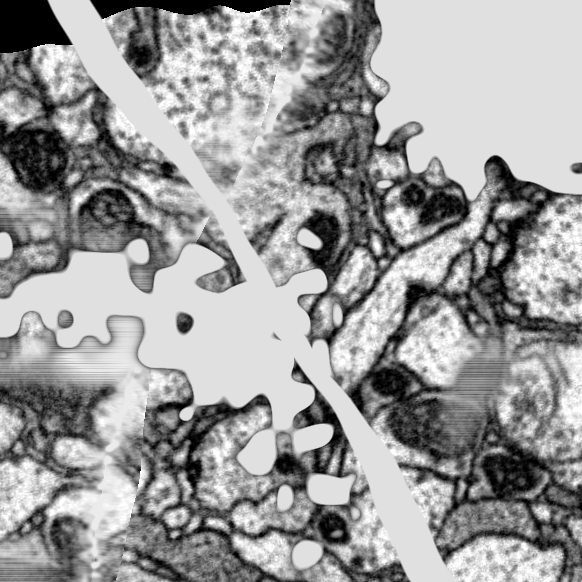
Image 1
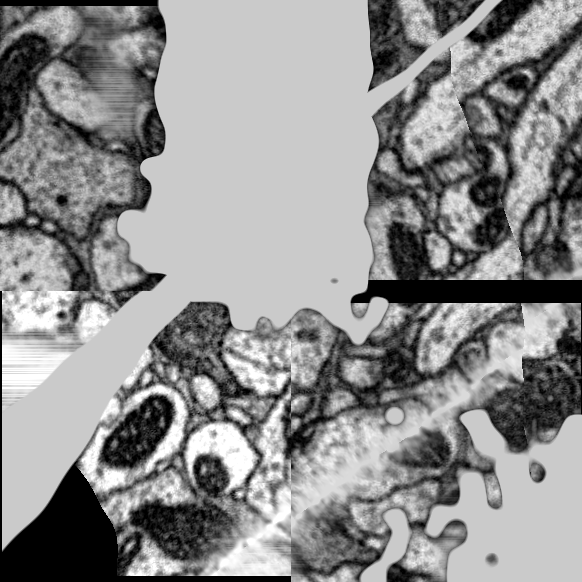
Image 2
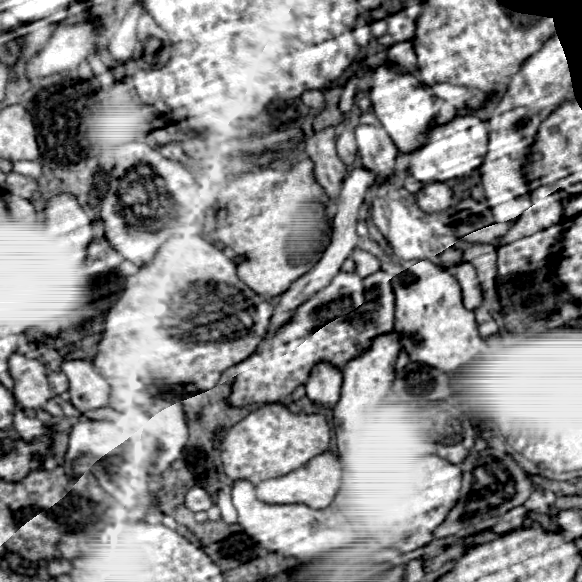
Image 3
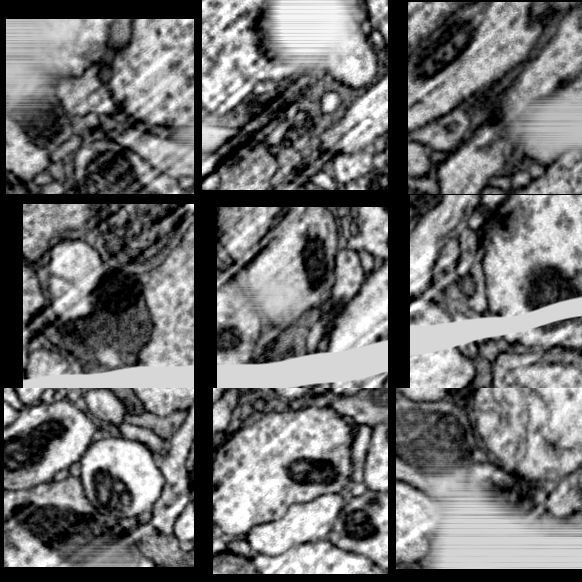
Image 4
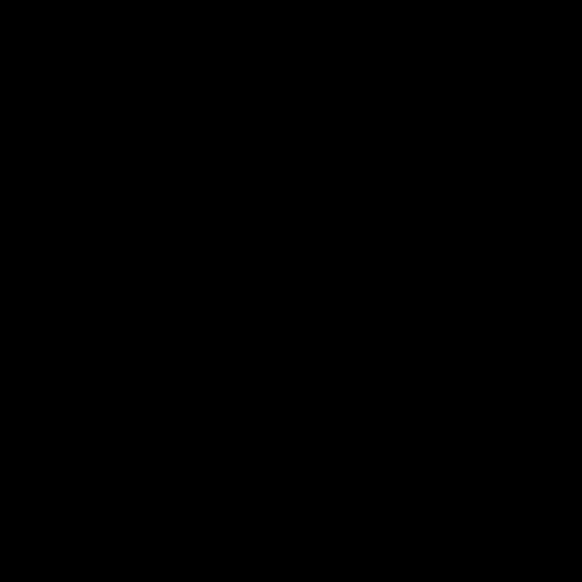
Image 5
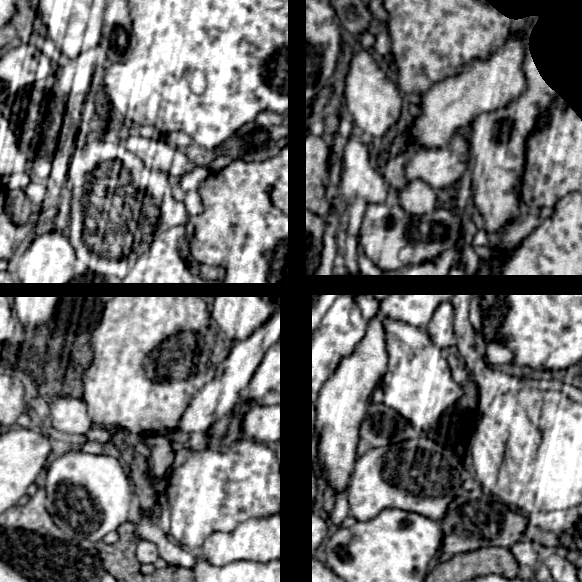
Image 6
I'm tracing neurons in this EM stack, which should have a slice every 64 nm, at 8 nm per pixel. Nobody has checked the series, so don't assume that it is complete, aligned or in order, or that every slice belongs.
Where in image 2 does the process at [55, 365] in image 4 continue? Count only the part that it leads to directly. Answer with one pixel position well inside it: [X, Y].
[96, 320]

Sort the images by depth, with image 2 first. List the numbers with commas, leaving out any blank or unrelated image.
2, 4, 1, 6, 3

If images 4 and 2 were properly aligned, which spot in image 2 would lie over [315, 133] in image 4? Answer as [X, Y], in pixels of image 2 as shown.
[403, 123]

